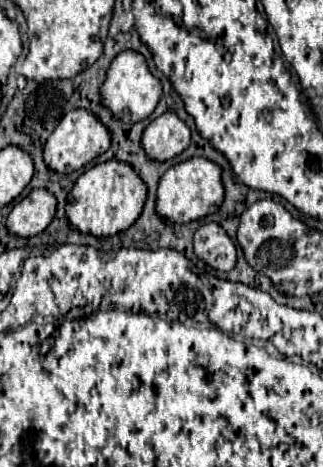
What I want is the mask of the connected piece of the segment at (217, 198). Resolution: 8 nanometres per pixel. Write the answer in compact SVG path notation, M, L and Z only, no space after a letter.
M193 157L171 167L159 181L155 211L159 217L171 223L189 223L193 219L203 219L209 213L215 213L223 203L223 185L221 169L203 157Z

